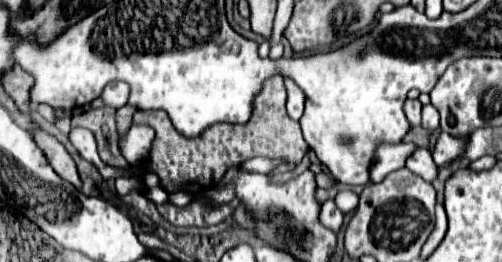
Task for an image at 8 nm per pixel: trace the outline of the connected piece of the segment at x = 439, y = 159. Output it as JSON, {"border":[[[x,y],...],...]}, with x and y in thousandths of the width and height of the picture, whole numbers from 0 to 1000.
{"border":[[[876,508],[869,569],[861,584],[865,615],[873,622],[873,637],[904,615],[908,592],[920,584],[920,553],[928,553],[928,523],[896,523],[892,508]]]}

